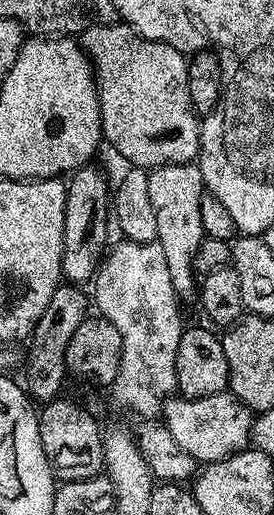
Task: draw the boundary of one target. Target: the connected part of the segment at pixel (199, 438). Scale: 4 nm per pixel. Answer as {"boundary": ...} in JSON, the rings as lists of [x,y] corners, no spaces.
{"boundary":[[[227,391],[200,399],[172,397],[164,403],[161,412],[162,422],[169,429],[169,433],[173,433],[177,445],[194,457],[199,465],[216,463],[239,451],[248,450],[252,418],[252,411],[236,395]]]}

